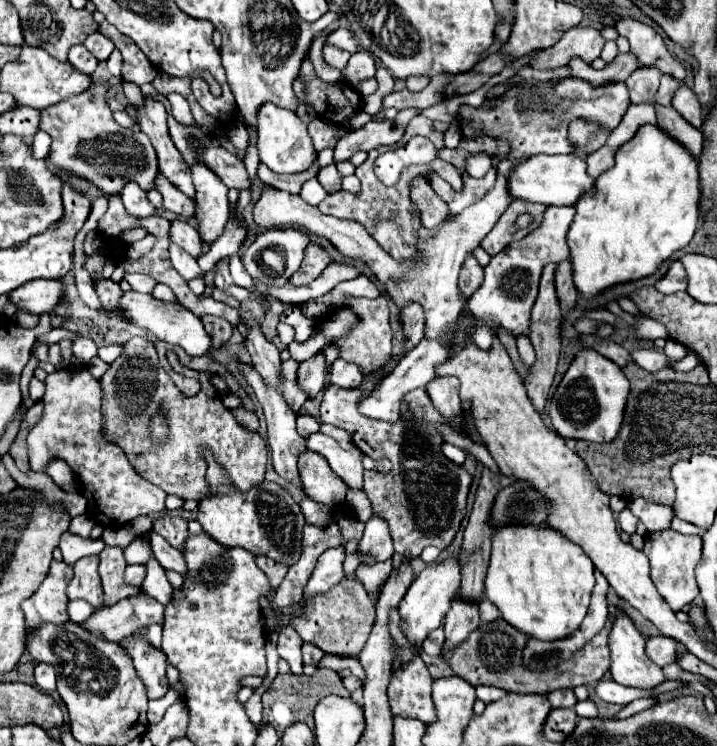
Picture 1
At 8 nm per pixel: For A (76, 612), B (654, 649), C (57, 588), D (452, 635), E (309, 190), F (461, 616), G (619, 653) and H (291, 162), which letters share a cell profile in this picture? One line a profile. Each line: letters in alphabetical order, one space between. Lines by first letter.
A
B
C
D F
E
G
H

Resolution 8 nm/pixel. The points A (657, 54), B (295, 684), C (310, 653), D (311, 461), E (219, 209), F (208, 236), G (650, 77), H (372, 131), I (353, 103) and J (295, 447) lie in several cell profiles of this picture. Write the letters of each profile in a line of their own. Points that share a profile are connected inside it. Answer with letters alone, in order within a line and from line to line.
A
B
C
D
E F
G
H
I
J

